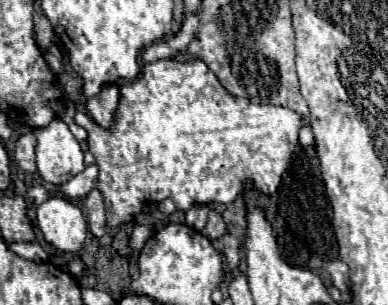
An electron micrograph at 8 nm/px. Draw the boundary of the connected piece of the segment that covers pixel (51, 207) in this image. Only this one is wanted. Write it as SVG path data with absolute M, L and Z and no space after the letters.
M50 198L36 210L38 228L44 240L62 254L74 254L86 238L86 218L82 210L64 198Z

